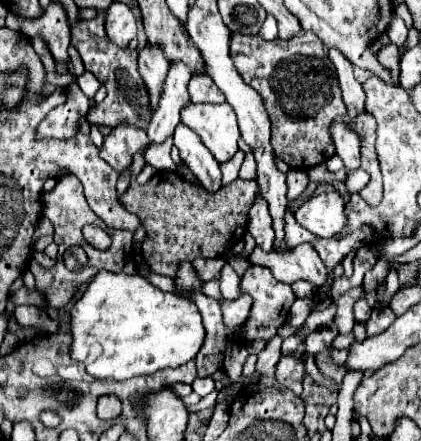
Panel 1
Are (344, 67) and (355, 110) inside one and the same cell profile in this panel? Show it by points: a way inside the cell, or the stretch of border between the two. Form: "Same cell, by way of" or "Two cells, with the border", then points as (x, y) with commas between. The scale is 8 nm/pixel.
Same cell, by way of (353, 90)

